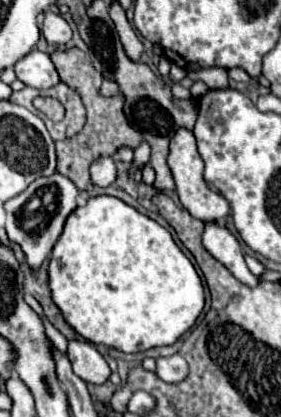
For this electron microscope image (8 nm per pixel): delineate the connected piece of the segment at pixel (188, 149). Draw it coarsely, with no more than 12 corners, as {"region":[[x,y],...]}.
{"region":[[170,141],[178,199],[200,221],[220,221],[228,201],[204,179],[196,141]]}

